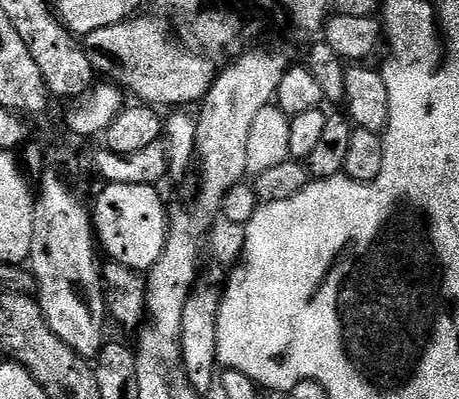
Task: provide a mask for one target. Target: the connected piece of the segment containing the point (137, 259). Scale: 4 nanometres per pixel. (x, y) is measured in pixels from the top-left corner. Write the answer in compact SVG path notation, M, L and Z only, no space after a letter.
M115 185L102 186L97 204L92 204L93 230L100 250L109 254L114 263L129 267L138 273L148 273L163 257L163 249L169 232L170 212L156 186Z

